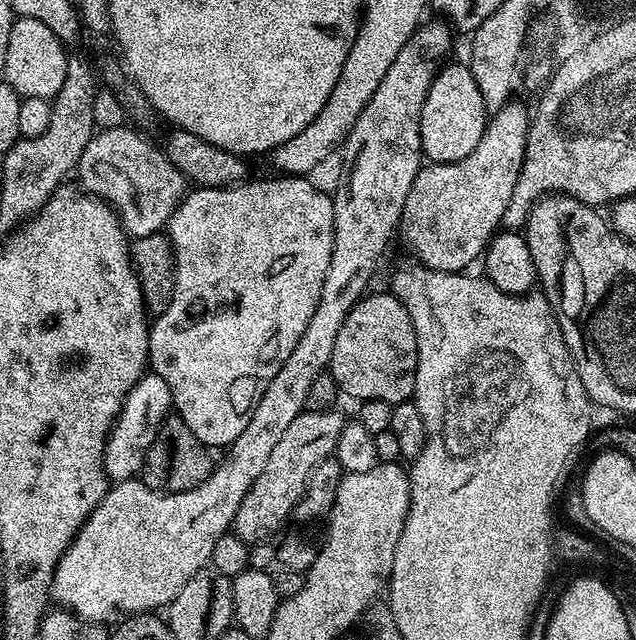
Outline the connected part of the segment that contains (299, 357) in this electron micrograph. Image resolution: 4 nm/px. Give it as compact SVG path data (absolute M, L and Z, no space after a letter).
M444 20L436 21L440 22L425 21L417 26L410 40L406 40L402 52L398 52L398 60L390 64L385 79L382 84L378 84L378 92L370 96L370 104L362 108L354 128L342 143L344 162L348 167L345 168L344 179L332 198L334 244L330 264L326 268L326 280L322 280L322 292L314 308L314 316L310 316L306 332L302 332L298 344L294 344L294 352L286 356L286 364L278 368L278 376L274 376L266 392L262 392L258 404L252 409L250 424L246 424L242 436L238 436L238 440L234 440L232 445L223 451L224 459L215 463L212 475L193 490L165 494L162 490L150 488L143 480L117 481L106 492L106 496L102 496L98 508L90 512L80 531L68 545L68 551L60 557L60 563L54 572L51 597L55 601L57 598L61 607L72 611L85 623L108 624L115 614L131 616L159 611L167 607L168 603L174 600L174 596L178 596L182 584L186 584L186 580L190 580L194 572L205 569L211 563L215 544L223 534L233 529L238 508L246 492L250 492L254 480L262 476L278 439L286 432L288 425L299 414L304 413L310 386L320 374L331 367L334 340L338 340L338 332L346 316L355 308L357 302L369 293L371 286L368 285L371 284L372 277L388 250L392 233L397 233L406 196L410 196L410 184L414 184L414 176L418 176L422 165L422 104L426 104L426 96L430 92L432 81L436 79L436 72L445 65L447 58L444 57L452 46L453 31L449 23Z

